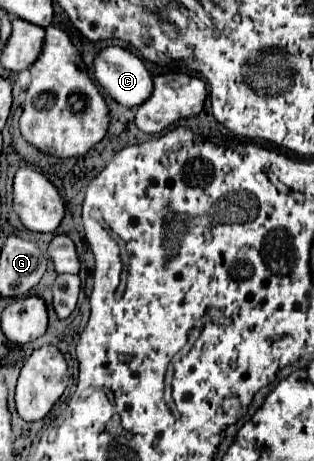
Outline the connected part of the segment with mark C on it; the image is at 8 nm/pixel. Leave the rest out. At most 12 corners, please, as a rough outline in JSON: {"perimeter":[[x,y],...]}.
{"perimeter":[[121,47],[97,55],[95,79],[125,107],[153,93],[143,61]]}

